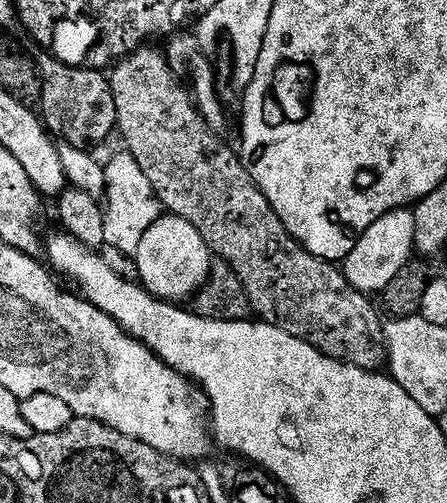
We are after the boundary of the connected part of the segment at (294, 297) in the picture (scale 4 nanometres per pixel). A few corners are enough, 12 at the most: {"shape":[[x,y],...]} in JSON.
{"shape":[[165,52],[111,68],[161,208],[263,322],[380,371],[378,307],[288,232]]}

